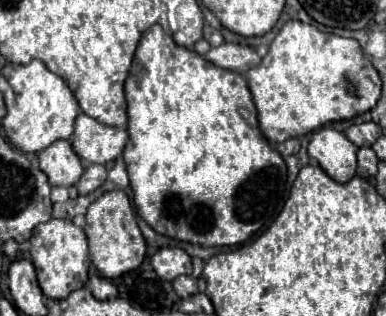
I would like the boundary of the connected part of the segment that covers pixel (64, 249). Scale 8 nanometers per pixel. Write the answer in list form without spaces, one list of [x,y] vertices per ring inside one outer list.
[[[52,218],[48,222],[38,224],[32,230],[32,238],[30,238],[30,256],[32,256],[32,264],[36,268],[38,274],[38,282],[40,288],[44,292],[44,296],[54,298],[54,300],[62,300],[66,298],[70,292],[82,288],[88,280],[88,266],[90,266],[90,258],[88,258],[88,240],[82,228],[78,228],[76,224],[72,224],[72,220],[58,220]]]

